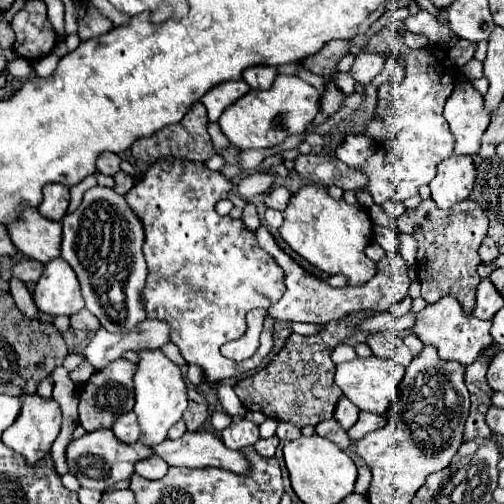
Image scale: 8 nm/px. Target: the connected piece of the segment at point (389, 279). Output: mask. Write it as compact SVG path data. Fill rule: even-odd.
M259 226L257 228L257 244L269 252L277 264L285 270L285 286L287 292L283 294L283 298L269 308L269 316L277 318L277 320L287 320L287 322L311 322L311 324L327 324L333 320L341 320L349 314L357 314L357 312L385 312L391 310L391 306L399 300L403 300L407 296L407 288L411 284L409 276L407 276L407 262L401 256L401 252L393 252L393 254L385 254L379 262L377 262L377 274L365 282L363 286L345 286L345 288L333 288L327 284L327 280L321 280L317 276L313 276L311 272L303 270L289 254L285 254L279 244L275 242L273 234L269 232L267 226Z

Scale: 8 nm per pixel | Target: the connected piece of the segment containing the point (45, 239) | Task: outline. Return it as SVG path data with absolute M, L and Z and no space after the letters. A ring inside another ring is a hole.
M27 208L19 216L19 222L9 224L7 230L17 250L31 260L47 264L51 258L61 256L61 222L43 218L37 208Z

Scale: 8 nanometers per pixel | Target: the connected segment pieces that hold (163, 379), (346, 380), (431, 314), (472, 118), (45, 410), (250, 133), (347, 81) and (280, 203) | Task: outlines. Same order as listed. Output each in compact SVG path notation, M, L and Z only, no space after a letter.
M137 350L139 362L133 374L135 382L135 414L139 418L139 426L143 436L139 444L153 446L167 438L167 430L183 416L187 408L187 384L183 380L183 372L177 364L173 364L161 350Z
M377 356L369 358L355 358L351 362L337 364L335 372L335 384L343 390L343 394L361 410L361 412L373 412L373 414L385 414L391 400L399 396L399 382L403 380L405 366L401 366L395 360L385 360Z
M443 296L435 304L427 304L421 312L415 314L415 324L411 330L415 336L419 336L421 342L435 346L443 360L457 360L467 366L477 360L483 348L493 344L489 328L491 328L489 320L479 320L473 314L467 316L457 298Z
M459 82L447 98L445 120L455 136L455 152L477 154L481 136L489 126L489 114L485 112L483 96L469 82Z
M25 394L23 410L19 410L19 418L15 418L15 422L3 432L1 440L5 446L21 454L29 464L35 464L51 450L51 444L59 434L59 426L61 426L59 404L53 398L41 398L39 394Z
M279 74L269 90L251 90L231 104L219 118L223 134L239 150L271 148L281 144L289 134L303 132L319 112L317 90L297 76Z
M345 72L345 74L337 74L337 78L335 78L335 86L337 86L345 96L349 96L349 94L355 92L355 82L353 82L353 78L349 76L349 72Z
M273 188L273 190L265 196L265 204L267 204L267 208L285 210L289 198L291 198L291 192L289 192L287 188Z

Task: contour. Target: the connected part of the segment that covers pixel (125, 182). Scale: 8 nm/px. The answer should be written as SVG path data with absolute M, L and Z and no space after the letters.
M119 172L113 176L115 178L115 192L119 194L127 194L131 188L133 188L133 178L125 172Z

